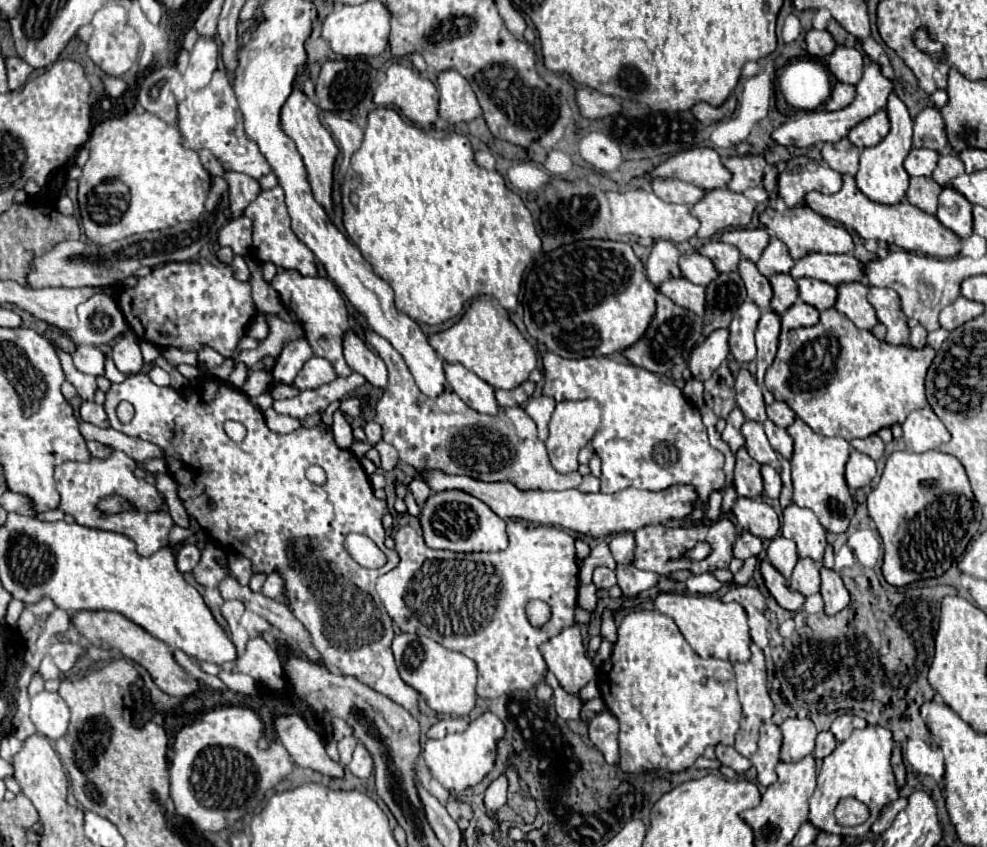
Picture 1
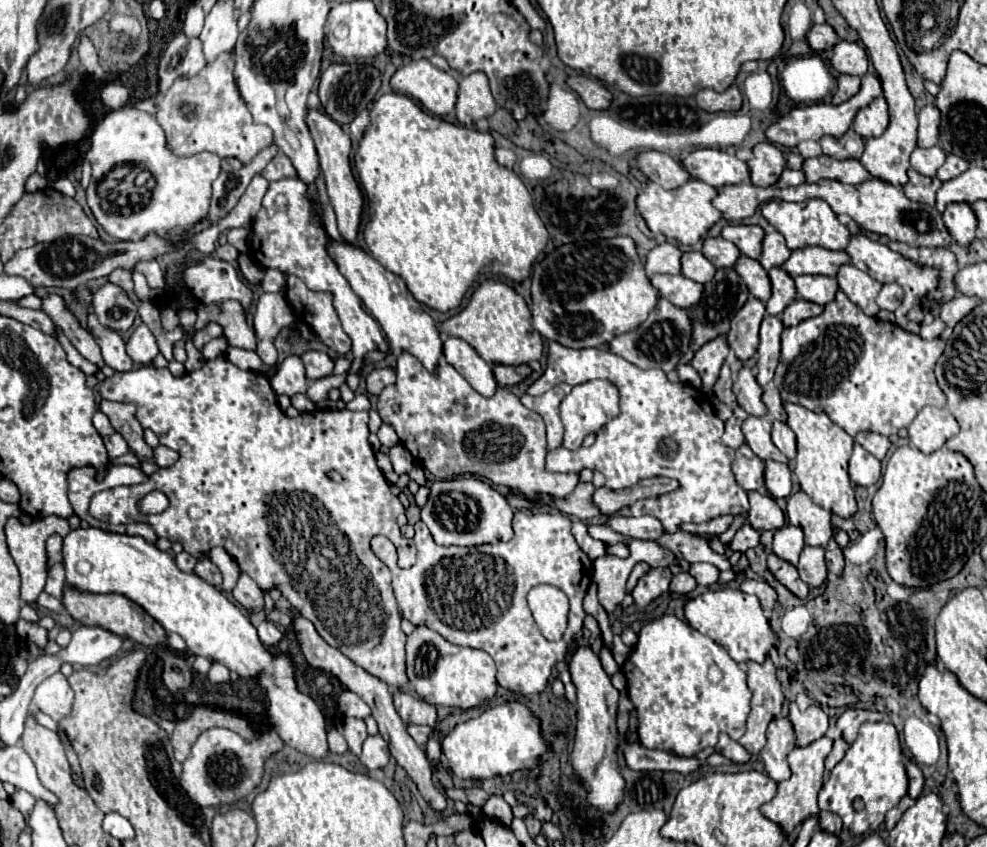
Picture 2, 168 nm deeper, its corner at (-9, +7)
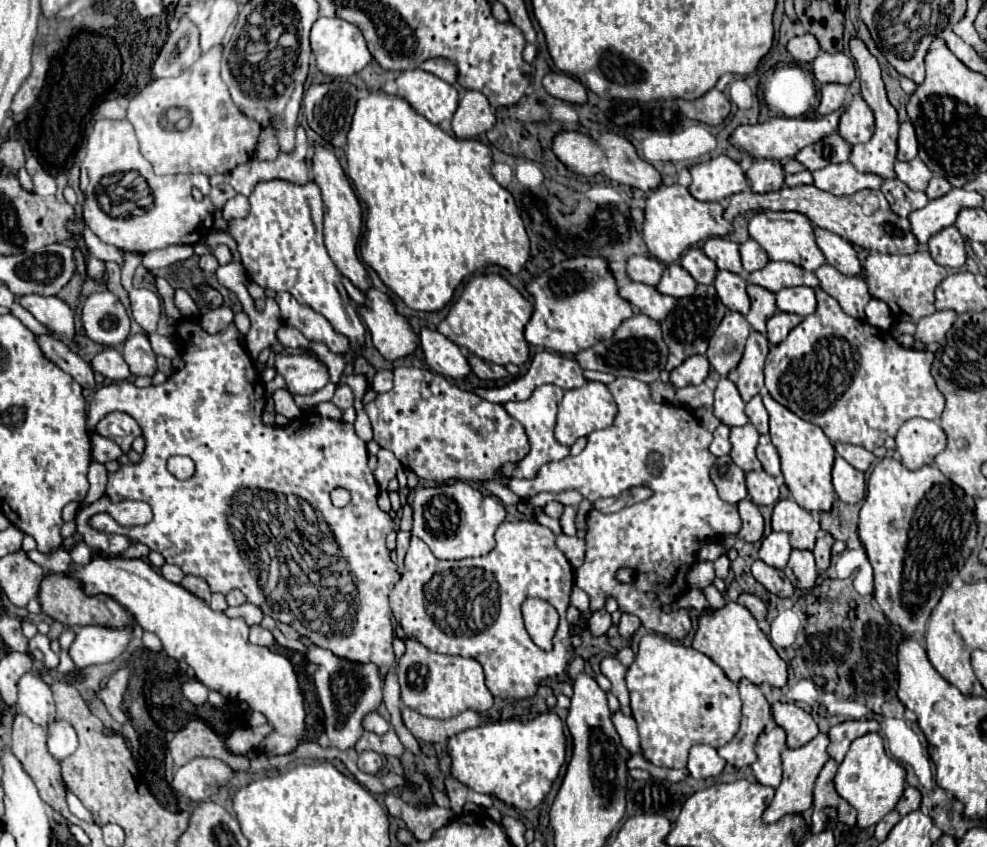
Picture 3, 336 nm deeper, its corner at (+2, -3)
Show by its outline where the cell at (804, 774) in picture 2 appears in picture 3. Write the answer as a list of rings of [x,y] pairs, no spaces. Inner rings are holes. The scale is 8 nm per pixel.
[[[817,734],[805,746],[795,748],[795,750],[787,748],[783,752],[783,756],[781,756],[781,760],[783,760],[783,782],[779,784],[779,788],[775,790],[775,798],[771,800],[771,804],[767,806],[767,810],[763,812],[763,822],[765,824],[775,824],[785,814],[803,814],[807,808],[811,808],[815,778],[821,772],[823,764],[829,760],[827,746],[829,746],[827,734]]]

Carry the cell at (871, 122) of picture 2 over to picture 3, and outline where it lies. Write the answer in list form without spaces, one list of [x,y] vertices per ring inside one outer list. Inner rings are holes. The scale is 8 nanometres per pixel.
[[[853,96],[853,100],[847,106],[847,112],[841,116],[839,122],[839,134],[851,144],[869,142],[873,136],[873,112],[867,106],[867,102],[861,96]]]

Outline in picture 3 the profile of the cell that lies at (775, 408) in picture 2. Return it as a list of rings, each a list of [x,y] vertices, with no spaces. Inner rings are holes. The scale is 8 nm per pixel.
[[[759,394],[751,398],[751,402],[745,408],[745,414],[749,416],[751,424],[757,428],[759,434],[769,434],[769,416],[767,416],[767,410],[765,410]]]

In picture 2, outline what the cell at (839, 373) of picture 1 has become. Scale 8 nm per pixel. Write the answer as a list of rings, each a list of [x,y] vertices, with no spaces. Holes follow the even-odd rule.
[[[838,290],[836,298],[824,306],[820,316],[812,316],[794,328],[784,328],[780,364],[772,382],[780,390],[782,400],[800,404],[812,412],[828,414],[830,420],[842,426],[850,436],[856,436],[858,432],[890,436],[900,428],[908,428],[924,406],[946,406],[946,396],[934,376],[934,366],[942,356],[944,346],[946,342],[942,338],[922,340],[918,334],[906,332],[894,322],[866,316],[842,290]]]

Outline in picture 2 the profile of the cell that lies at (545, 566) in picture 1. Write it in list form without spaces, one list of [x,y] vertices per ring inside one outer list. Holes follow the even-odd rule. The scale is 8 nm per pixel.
[[[516,510],[512,528],[514,528],[514,540],[506,544],[482,544],[472,548],[460,548],[460,546],[438,546],[432,540],[432,534],[428,532],[428,526],[424,522],[414,524],[416,536],[414,544],[418,548],[416,564],[408,570],[392,572],[392,586],[398,600],[398,606],[402,610],[402,616],[410,620],[412,624],[424,624],[430,630],[444,636],[448,642],[458,646],[470,646],[486,650],[496,666],[498,666],[498,684],[506,690],[520,692],[520,694],[538,694],[546,688],[548,678],[552,674],[552,668],[558,662],[564,660],[570,652],[570,648],[582,638],[582,620],[586,612],[582,610],[582,598],[590,586],[592,580],[592,560],[582,552],[582,548],[576,544],[572,532],[570,532],[570,518],[562,512],[524,512]],[[466,558],[466,572],[464,572],[464,588],[462,588],[462,564]],[[536,584],[550,584],[560,588],[570,598],[570,620],[566,634],[563,634],[561,642],[548,642],[536,628],[536,622],[528,610],[526,594]]]

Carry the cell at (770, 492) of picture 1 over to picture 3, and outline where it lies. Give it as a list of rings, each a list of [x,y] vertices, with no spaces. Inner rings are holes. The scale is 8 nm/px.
[[[763,470],[747,474],[747,490],[749,490],[749,498],[757,506],[775,504],[779,500],[779,486],[775,484],[775,478]]]

